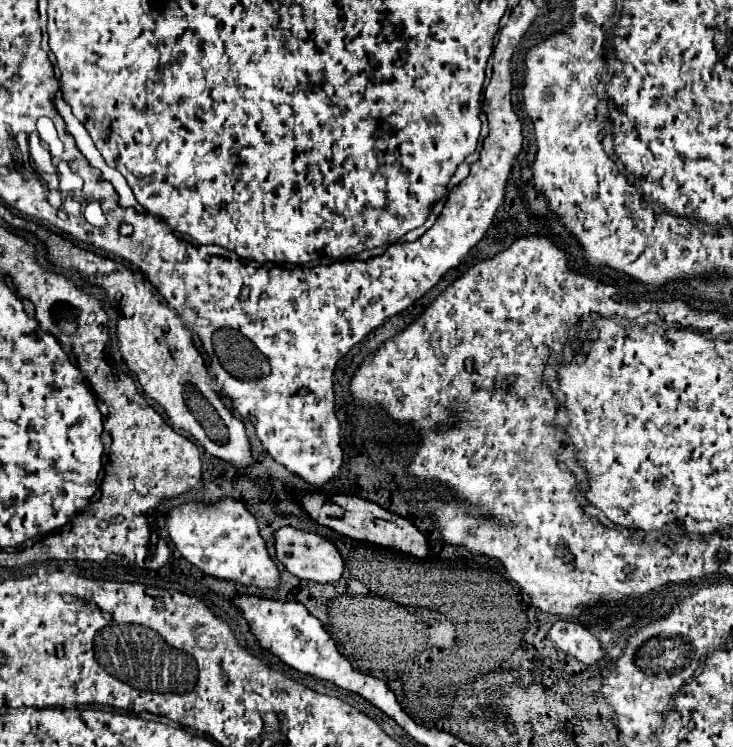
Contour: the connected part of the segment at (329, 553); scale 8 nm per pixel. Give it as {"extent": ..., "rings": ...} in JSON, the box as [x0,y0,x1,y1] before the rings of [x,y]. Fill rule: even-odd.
{"extent":[274,527,344,583],"rings":[[[280,527],[274,533],[274,547],[276,547],[278,561],[292,575],[296,575],[300,579],[330,583],[330,581],[338,581],[342,577],[344,563],[342,563],[342,557],[338,553],[338,549],[332,545],[332,541],[328,541],[328,539],[316,535],[316,533],[308,533],[308,531],[294,529],[294,527]]]}

